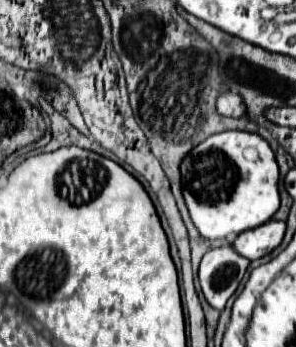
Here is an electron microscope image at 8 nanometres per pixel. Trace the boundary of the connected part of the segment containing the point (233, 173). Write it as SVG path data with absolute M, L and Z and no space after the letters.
M224 131L204 139L196 145L180 163L182 195L192 217L194 227L204 239L226 239L228 235L240 235L252 227L260 227L272 219L280 207L278 195L278 163L270 145L256 133L246 131Z

